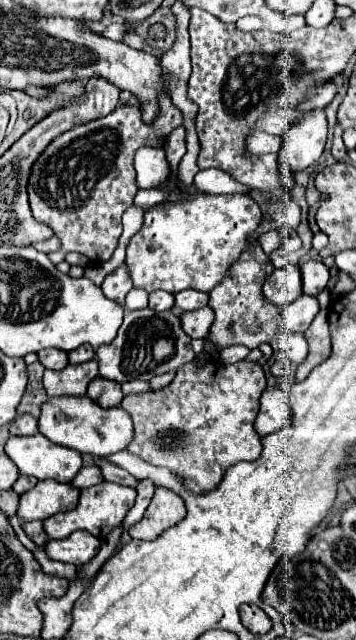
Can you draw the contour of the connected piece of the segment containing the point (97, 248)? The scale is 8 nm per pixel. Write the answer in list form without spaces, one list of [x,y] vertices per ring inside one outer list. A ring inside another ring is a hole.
[[[167,93],[157,95],[159,113],[153,123],[141,119],[139,105],[119,103],[115,111],[97,121],[73,127],[59,135],[35,161],[29,179],[29,203],[33,217],[47,223],[61,239],[61,251],[77,251],[91,261],[107,261],[121,237],[121,215],[139,191],[133,159],[137,149],[161,145],[165,137],[183,125],[183,113],[173,107]]]

